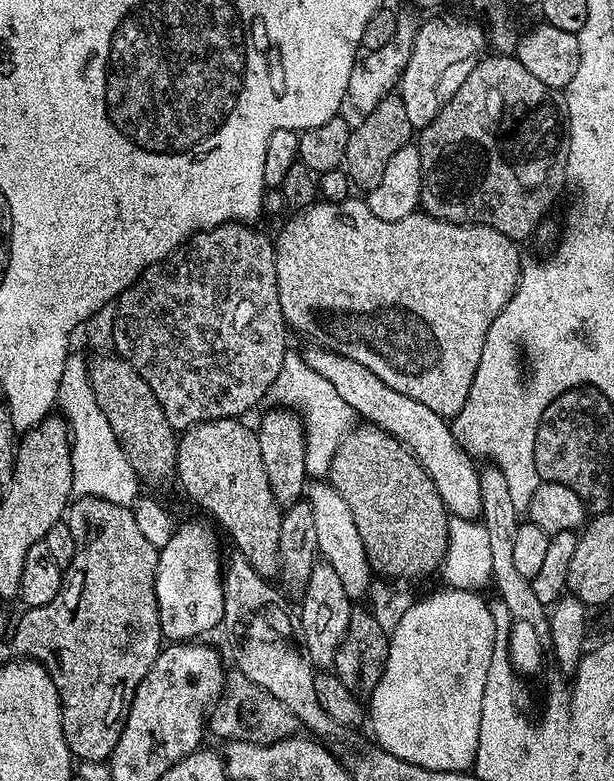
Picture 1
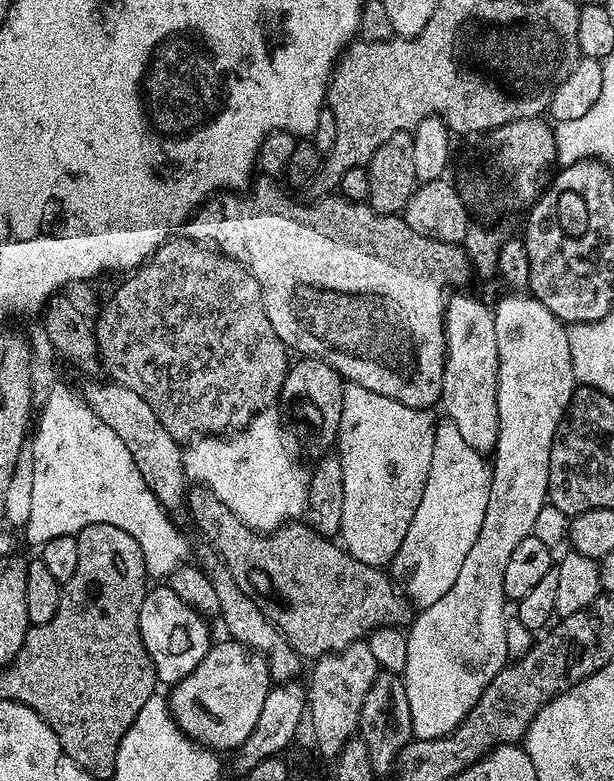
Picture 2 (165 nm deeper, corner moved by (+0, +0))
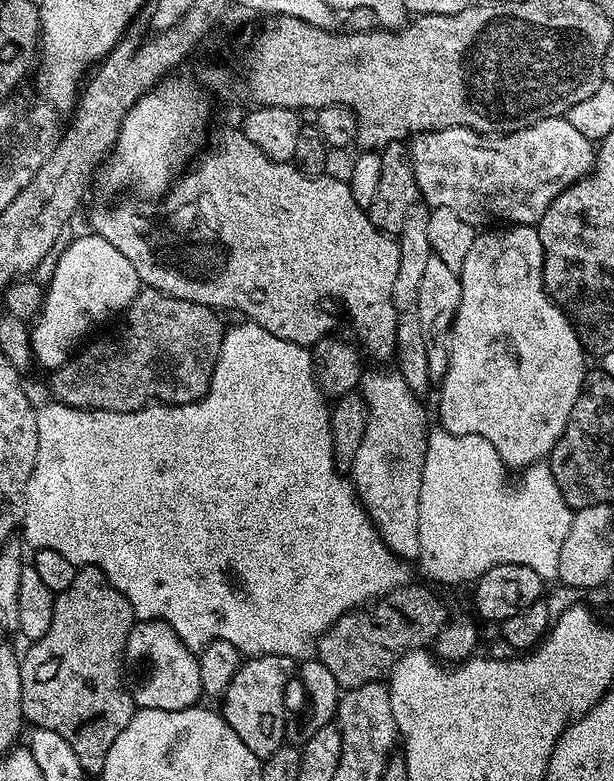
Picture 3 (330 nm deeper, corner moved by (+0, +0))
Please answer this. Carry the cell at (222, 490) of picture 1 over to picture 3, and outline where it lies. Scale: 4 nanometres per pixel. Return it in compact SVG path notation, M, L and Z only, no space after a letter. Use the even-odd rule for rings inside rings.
M409 582L403 588L393 588L387 596L375 601L371 606L348 612L334 626L316 641L314 652L318 659L334 674L341 690L366 686L375 680L383 681L391 672L398 658L405 656L415 648L428 648L444 629L450 619L450 613L444 609L444 604L428 588Z

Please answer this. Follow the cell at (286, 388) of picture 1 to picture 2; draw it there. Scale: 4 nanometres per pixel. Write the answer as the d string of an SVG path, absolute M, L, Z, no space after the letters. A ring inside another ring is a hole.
M350 382L345 385L344 392L343 392L343 408L342 408L342 412L339 418L339 430L337 432L337 443L336 443L336 454L337 456L340 457L340 466L342 468L342 476L343 476L342 522L340 523L340 531L338 534L339 534L341 543L343 544L343 547L345 548L345 551L349 552L350 555L355 560L358 560L360 562L365 562L366 565L374 565L376 567L385 567L386 565L389 565L391 563L394 554L396 554L398 552L398 548L402 546L402 541L404 538L406 538L406 533L410 528L410 523L413 522L414 512L418 508L418 502L421 501L422 492L424 491L425 484L428 481L430 462L433 461L434 438L436 437L436 425L438 423L437 416L435 417L433 414L434 412L431 409L404 406L400 402L396 402L392 398L386 397L386 395L376 394L374 391L366 390L366 388L362 387L361 384L354 384Z

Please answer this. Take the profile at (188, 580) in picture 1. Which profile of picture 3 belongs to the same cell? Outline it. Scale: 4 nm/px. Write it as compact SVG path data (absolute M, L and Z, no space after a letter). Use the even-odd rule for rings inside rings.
M142 620L133 624L126 642L124 662L132 683L132 702L137 709L186 710L197 707L199 700L196 699L202 696L197 653L184 645L166 621Z

